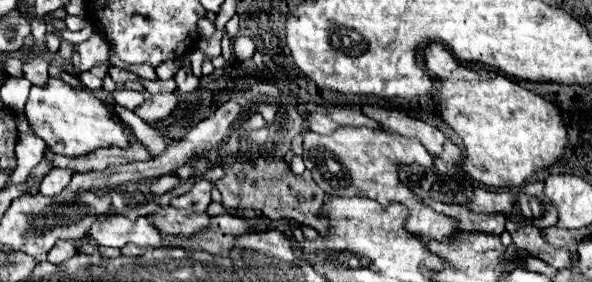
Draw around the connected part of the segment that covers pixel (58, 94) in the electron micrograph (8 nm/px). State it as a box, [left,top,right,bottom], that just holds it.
[24,78,128,156]

